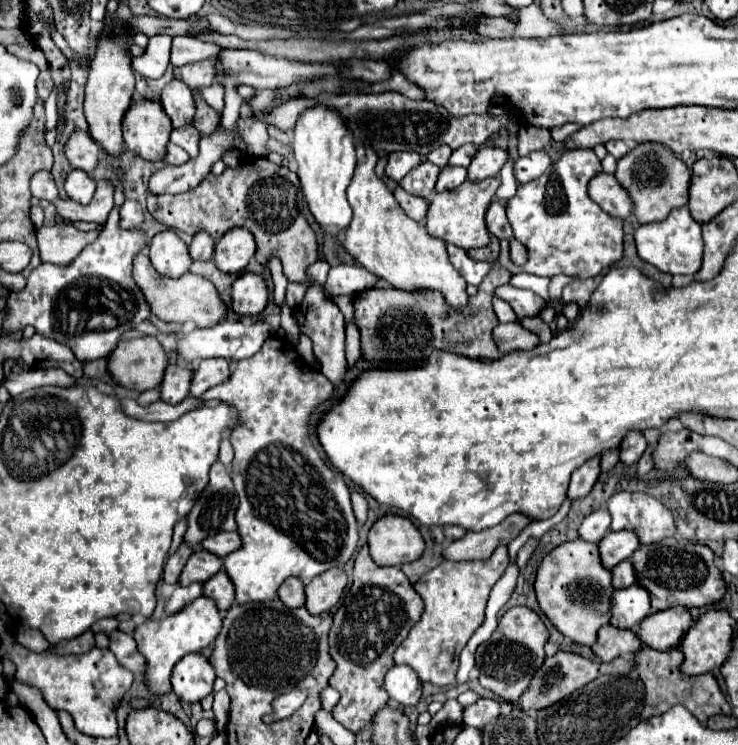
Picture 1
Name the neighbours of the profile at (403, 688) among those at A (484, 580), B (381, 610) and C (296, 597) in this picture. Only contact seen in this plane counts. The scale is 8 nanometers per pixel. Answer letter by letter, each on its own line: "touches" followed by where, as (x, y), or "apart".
A: touches (411, 669)
B: touches (384, 684)
C: apart

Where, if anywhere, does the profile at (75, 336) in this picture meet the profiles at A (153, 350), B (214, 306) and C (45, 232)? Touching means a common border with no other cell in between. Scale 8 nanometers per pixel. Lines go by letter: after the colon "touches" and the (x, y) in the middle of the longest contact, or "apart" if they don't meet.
A: touches (115, 347)
B: touches (138, 284)
C: touches (77, 254)

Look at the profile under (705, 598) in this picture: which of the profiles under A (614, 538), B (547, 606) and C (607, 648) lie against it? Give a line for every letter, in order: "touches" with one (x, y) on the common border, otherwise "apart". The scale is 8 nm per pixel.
A: touches (627, 559)
B: touches (611, 581)
C: apart

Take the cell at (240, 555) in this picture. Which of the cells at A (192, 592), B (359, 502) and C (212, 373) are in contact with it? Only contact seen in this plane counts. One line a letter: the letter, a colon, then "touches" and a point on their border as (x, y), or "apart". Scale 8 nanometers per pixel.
A: apart
B: touches (353, 510)
C: touches (215, 385)

